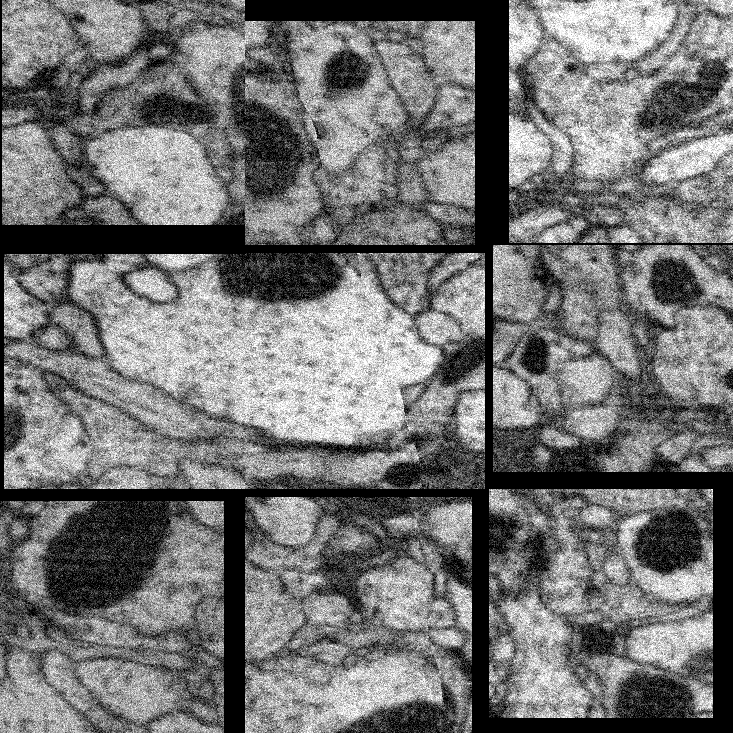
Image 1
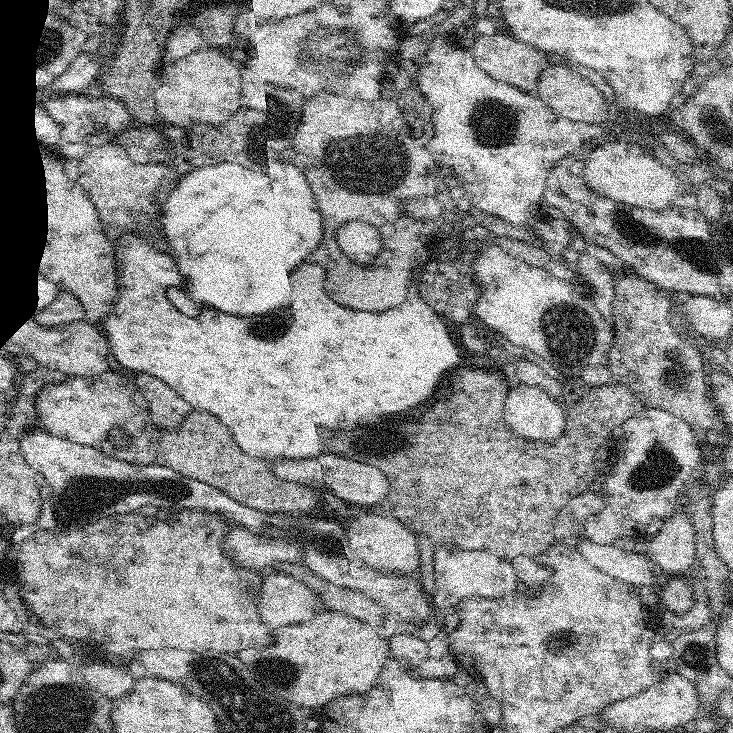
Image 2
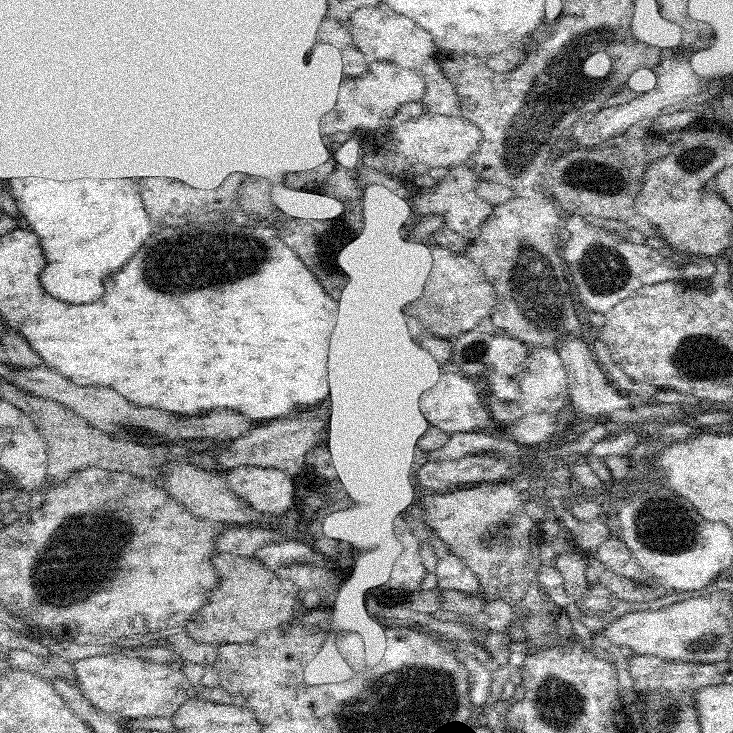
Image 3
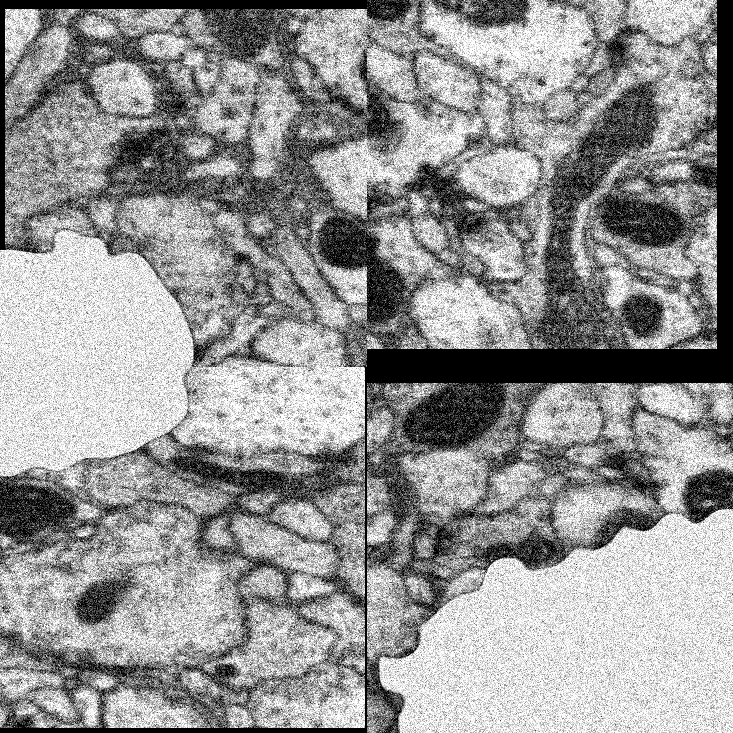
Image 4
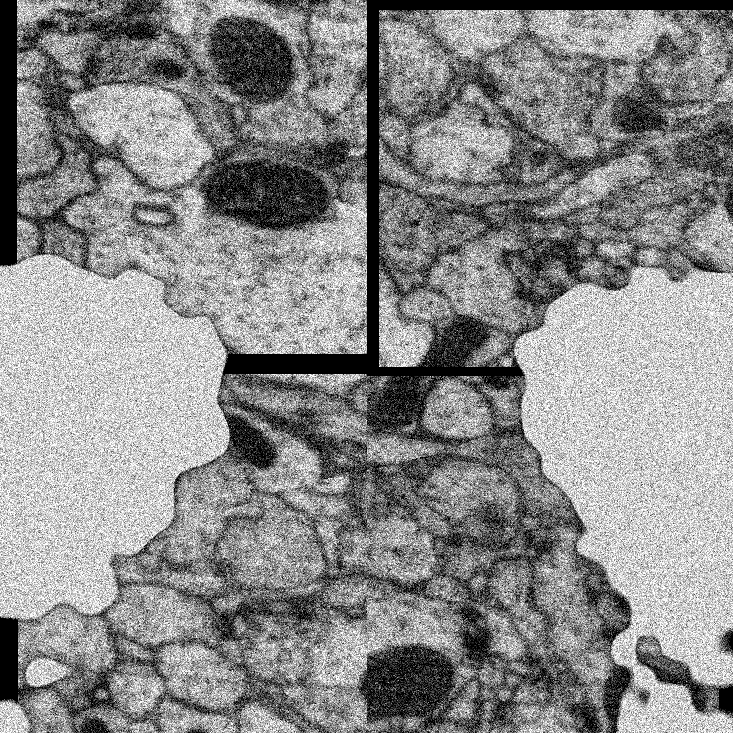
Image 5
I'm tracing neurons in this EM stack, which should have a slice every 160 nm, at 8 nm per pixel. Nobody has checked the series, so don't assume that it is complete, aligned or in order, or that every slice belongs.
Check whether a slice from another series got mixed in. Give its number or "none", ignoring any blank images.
none

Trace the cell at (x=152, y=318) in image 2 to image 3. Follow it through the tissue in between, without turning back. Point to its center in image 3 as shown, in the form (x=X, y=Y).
(x=204, y=316)

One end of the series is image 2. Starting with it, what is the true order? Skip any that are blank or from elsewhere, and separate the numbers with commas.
2, 4, 3, 1, 5

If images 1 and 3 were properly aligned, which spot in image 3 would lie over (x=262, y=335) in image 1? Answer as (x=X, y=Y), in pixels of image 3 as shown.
(x=205, y=313)

